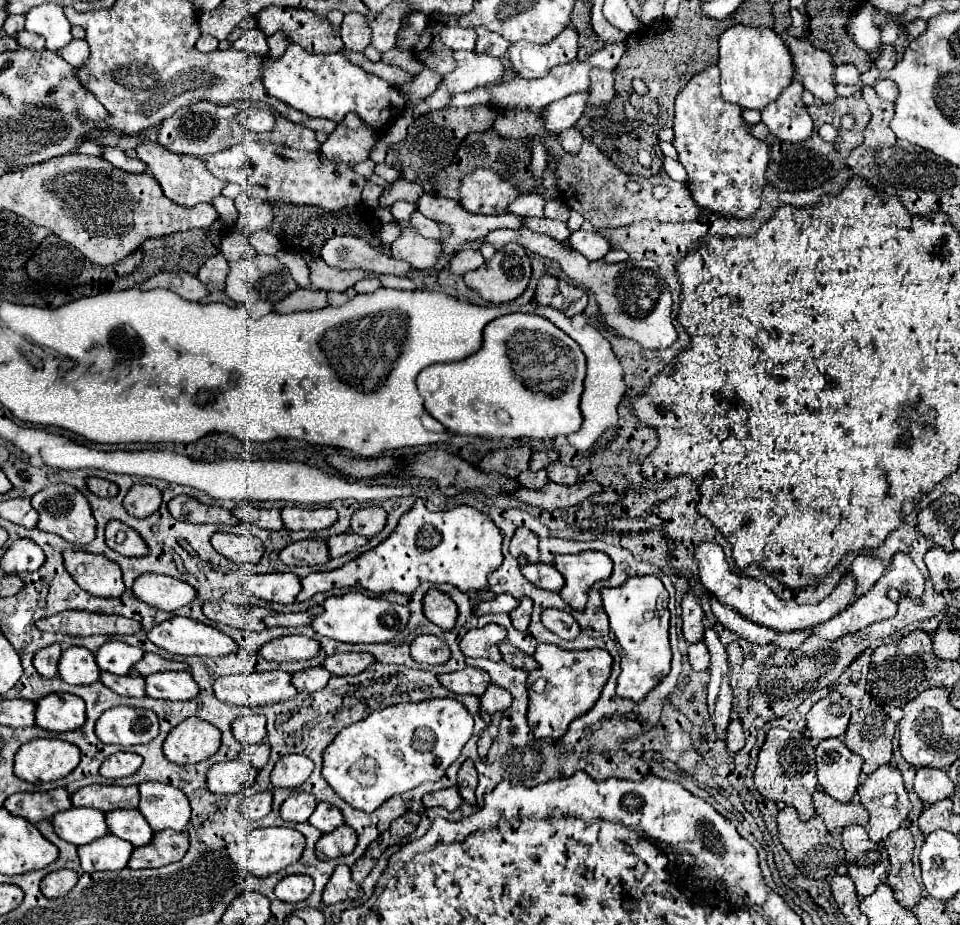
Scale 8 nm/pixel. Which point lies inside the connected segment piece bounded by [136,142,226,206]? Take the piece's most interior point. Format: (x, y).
(185, 180)

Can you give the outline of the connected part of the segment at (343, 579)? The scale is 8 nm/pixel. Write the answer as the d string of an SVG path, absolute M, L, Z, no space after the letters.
M416 500L396 530L376 548L364 552L356 560L330 572L312 572L302 578L302 592L296 600L310 600L318 592L334 588L362 588L374 594L382 592L414 592L422 582L452 584L462 592L488 588L488 574L502 564L502 534L470 506L458 506L448 512L430 512L422 500Z

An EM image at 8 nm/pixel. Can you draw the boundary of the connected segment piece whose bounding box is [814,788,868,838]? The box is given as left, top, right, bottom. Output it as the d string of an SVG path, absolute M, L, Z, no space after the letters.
M820 788L814 792L814 806L816 806L816 814L824 818L826 828L836 838L840 838L844 826L848 824L862 824L862 826L868 824L868 810L860 802L842 804Z

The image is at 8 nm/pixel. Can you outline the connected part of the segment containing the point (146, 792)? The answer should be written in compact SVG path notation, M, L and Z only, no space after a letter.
M162 782L140 784L138 810L154 828L154 832L160 832L160 830L184 832L190 820L190 804L186 794Z

